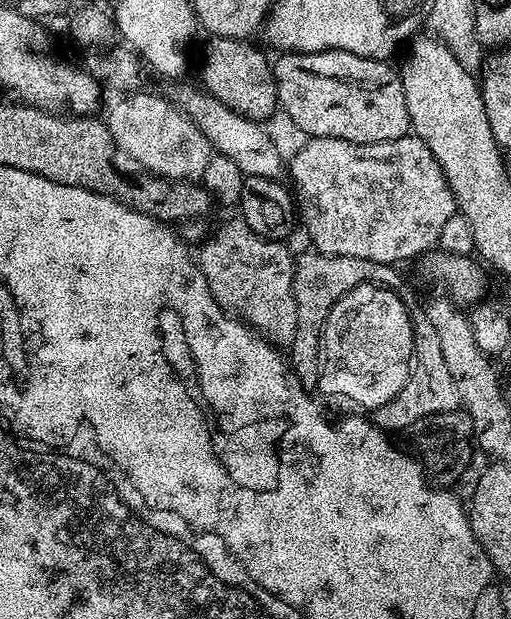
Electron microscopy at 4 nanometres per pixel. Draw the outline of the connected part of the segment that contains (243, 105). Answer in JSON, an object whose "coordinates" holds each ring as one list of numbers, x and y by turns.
{"coordinates":[[210,37,208,41,205,46,205,63,201,66,200,85,211,96,227,104,227,108,253,122,261,122,273,113,278,113,277,81,270,59,265,59,264,52,256,50,252,41,239,38]]}

